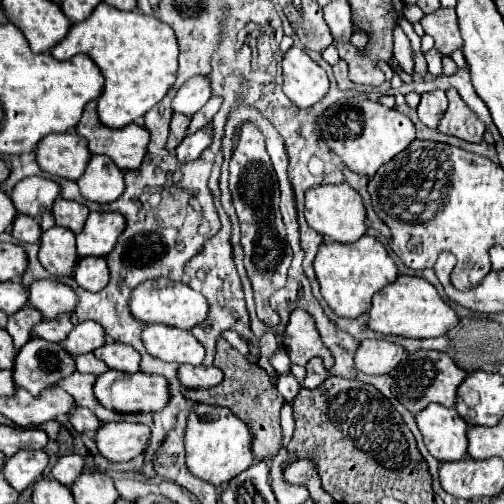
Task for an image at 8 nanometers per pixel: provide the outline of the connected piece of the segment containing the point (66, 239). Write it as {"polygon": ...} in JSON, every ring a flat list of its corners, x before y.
{"polygon":[[53,226,41,234,39,242,39,262,47,268,47,272,65,272,65,276,73,276,73,268,77,264,75,252,75,234]]}

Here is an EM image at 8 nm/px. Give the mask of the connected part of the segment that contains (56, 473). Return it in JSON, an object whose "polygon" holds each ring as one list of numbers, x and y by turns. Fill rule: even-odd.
{"polygon":[[69,454,69,456,61,456,55,466,51,468,51,474,57,482,61,482,63,486,71,486,75,482,75,478,81,474,85,460,79,454]]}

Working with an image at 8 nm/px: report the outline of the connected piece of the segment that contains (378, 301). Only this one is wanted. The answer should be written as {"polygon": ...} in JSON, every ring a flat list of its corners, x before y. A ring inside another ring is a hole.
{"polygon":[[399,276,393,284,377,292,377,296,373,296,371,300,371,308,367,316,369,316,367,326,373,332,387,336,403,336,403,338,443,336,459,322,455,310,441,300,435,286,431,286,425,278,419,276]]}

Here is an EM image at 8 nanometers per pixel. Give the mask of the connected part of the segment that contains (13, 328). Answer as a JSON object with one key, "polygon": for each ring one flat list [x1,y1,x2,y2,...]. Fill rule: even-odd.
{"polygon":[[25,306,19,312,15,312,15,314,9,316,5,330,13,338,13,346,17,350,31,338,31,328,37,322,41,322,41,314,35,308,29,308,29,306]]}

